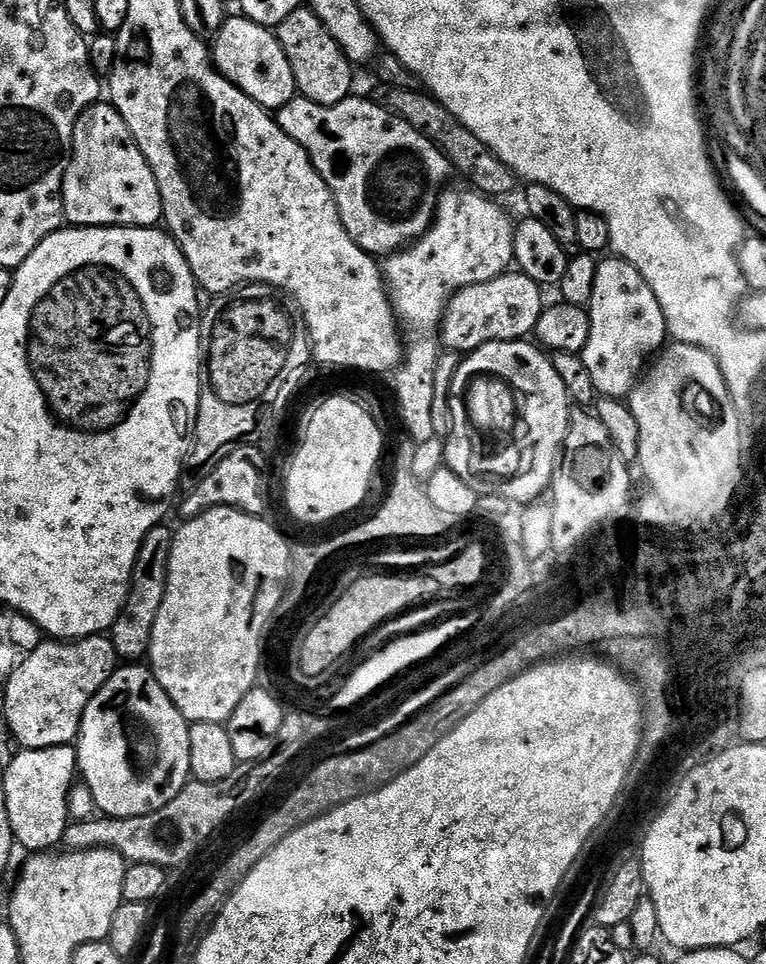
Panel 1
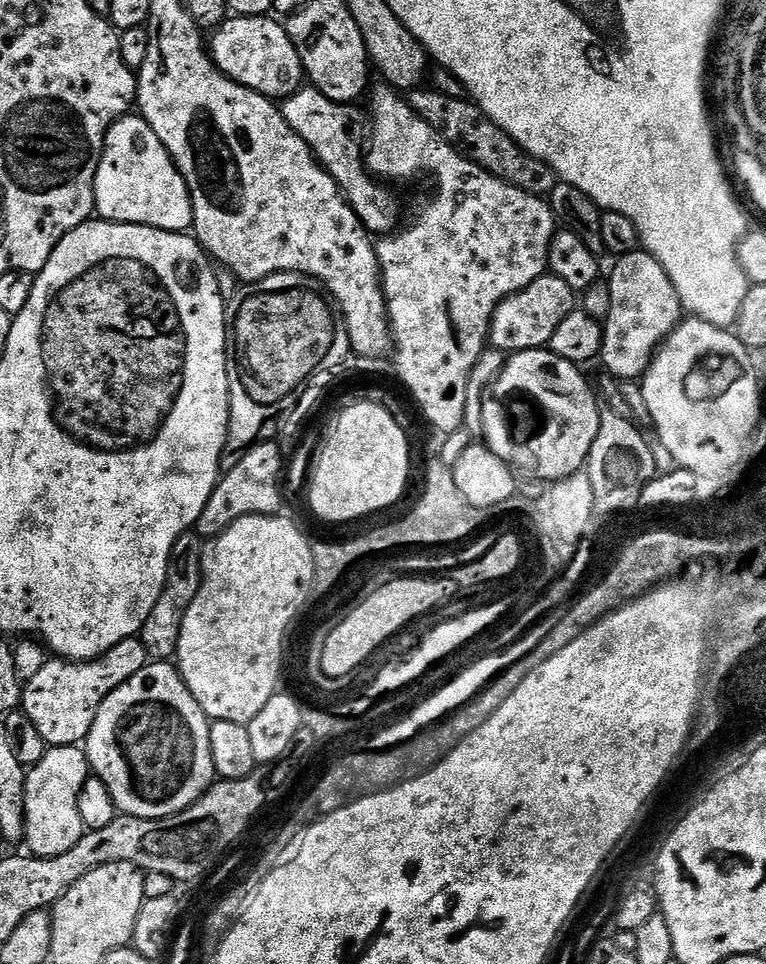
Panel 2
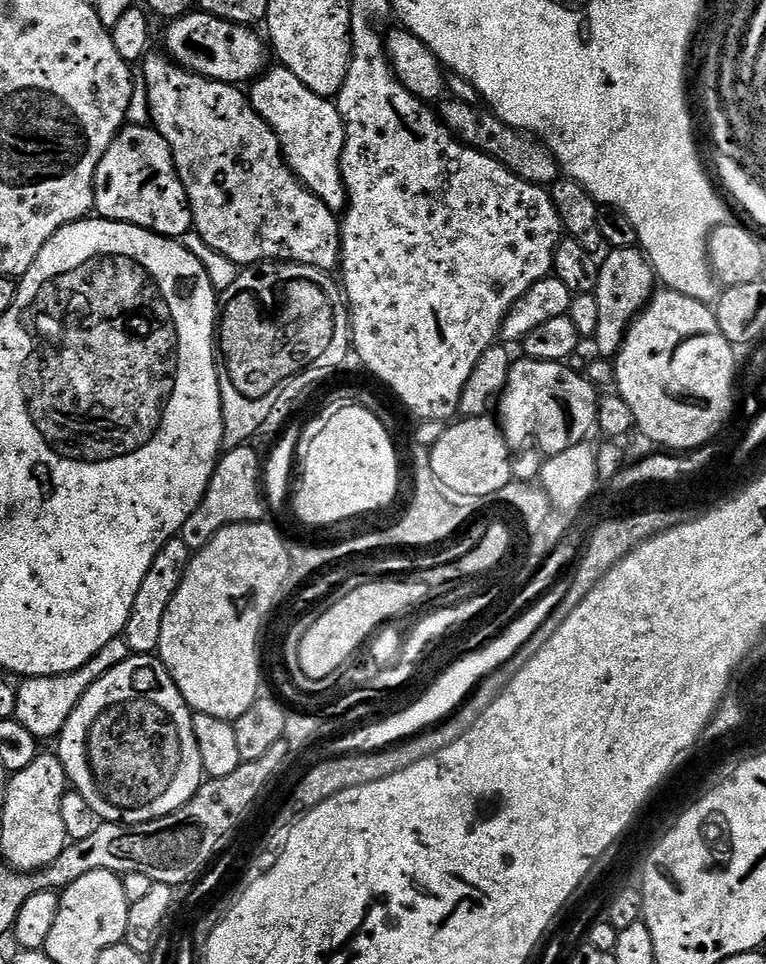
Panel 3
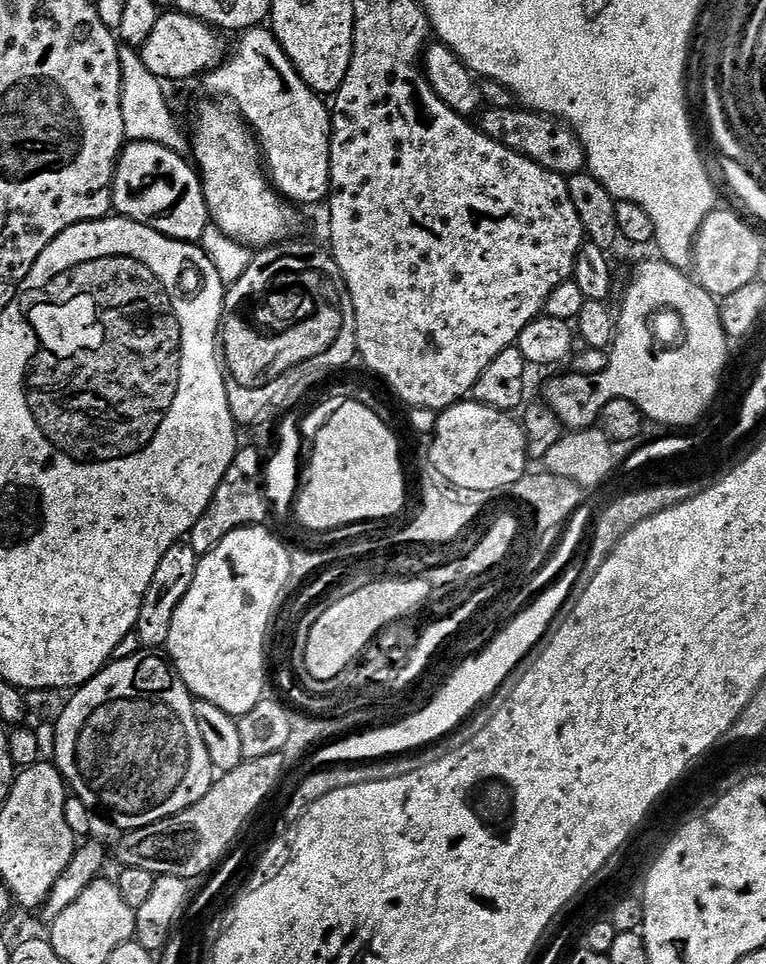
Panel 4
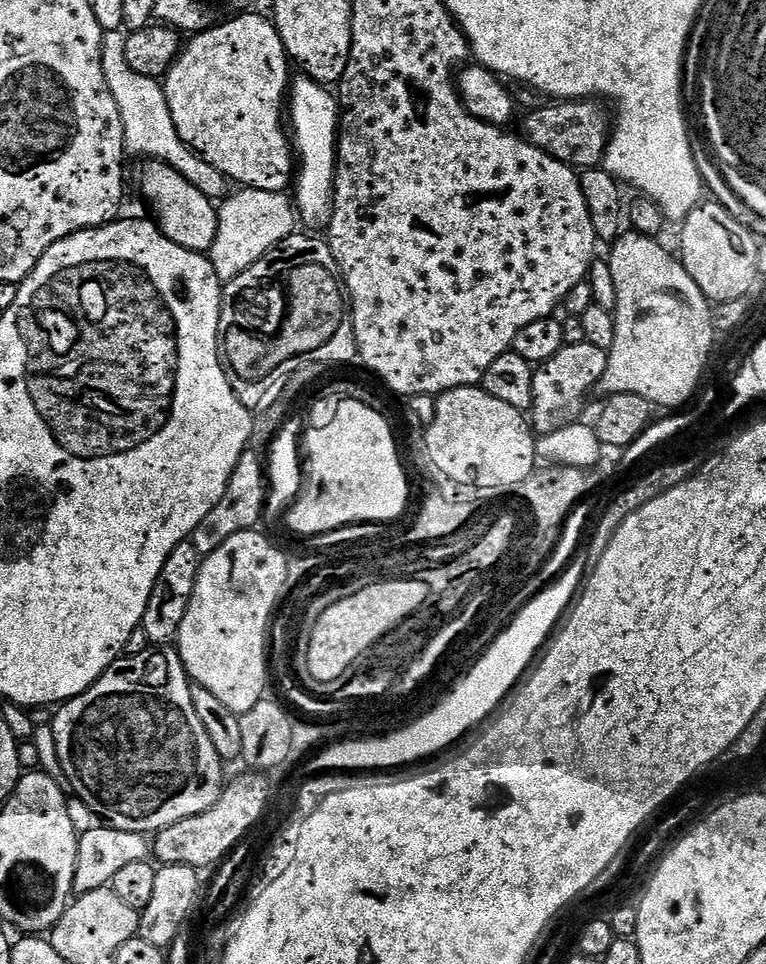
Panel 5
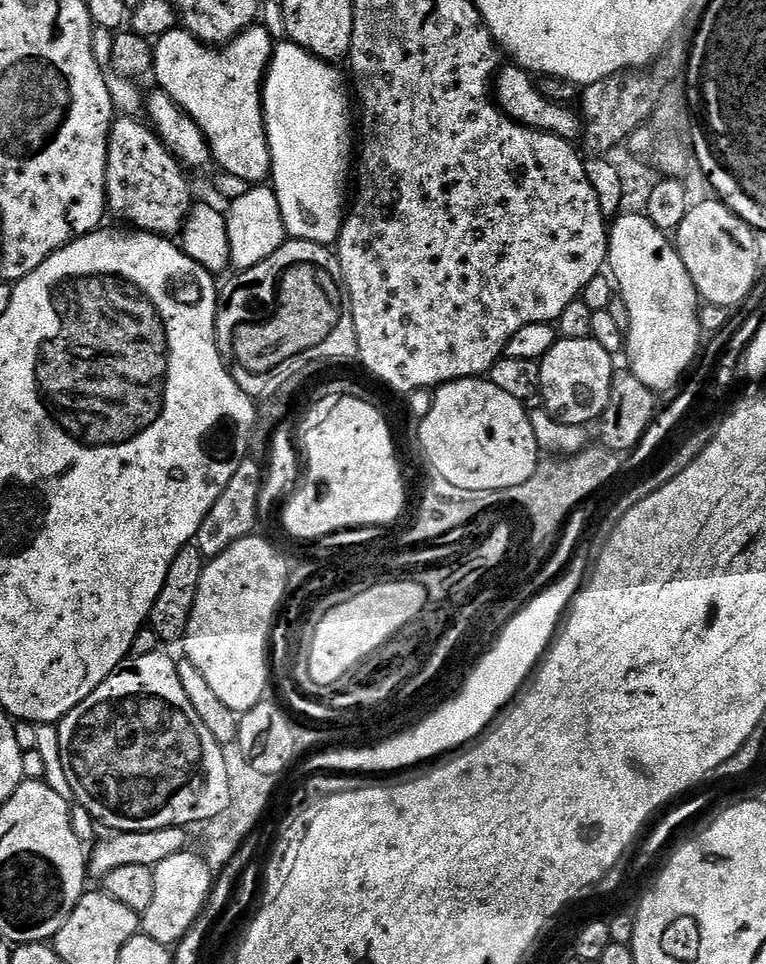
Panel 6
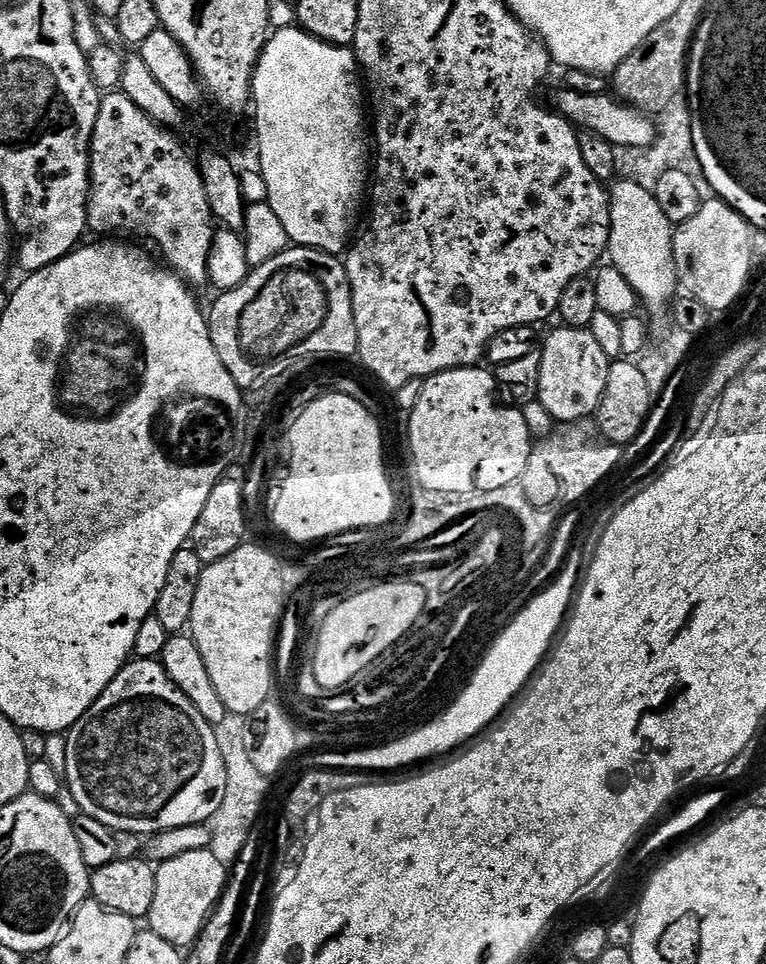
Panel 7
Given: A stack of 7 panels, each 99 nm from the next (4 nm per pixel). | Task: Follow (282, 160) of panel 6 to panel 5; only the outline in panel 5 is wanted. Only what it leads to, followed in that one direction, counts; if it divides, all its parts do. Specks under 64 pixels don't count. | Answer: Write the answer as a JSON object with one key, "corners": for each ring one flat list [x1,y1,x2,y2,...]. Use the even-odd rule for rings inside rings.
{"corners":[[303,74,297,75,291,81,290,84,290,140,294,145,295,155,298,157,298,171,294,176,294,189,296,188,296,194,294,193,294,205,295,205,295,215,298,217,299,223,301,225,305,224,305,229,308,230,316,230,312,228,320,228,320,230,327,229,328,223,330,222,330,218,332,217,332,192,334,191,334,182,336,181,336,141,338,139,338,129,340,126,340,109,338,107,338,100,335,95,332,96,327,87,318,83,317,80,311,80,309,76,305,76]]}

